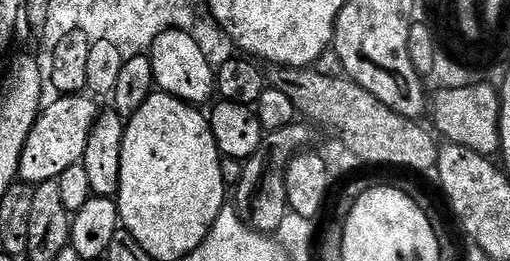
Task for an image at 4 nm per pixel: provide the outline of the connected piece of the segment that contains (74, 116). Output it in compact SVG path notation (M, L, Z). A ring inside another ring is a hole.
M87 94L60 95L52 104L41 110L40 116L34 121L34 129L30 129L30 137L26 137L26 149L22 149L22 161L20 162L19 182L29 185L37 185L51 179L59 179L66 169L70 169L76 163L83 160L86 153L86 141L90 141L90 129L96 124L98 114L97 100Z

